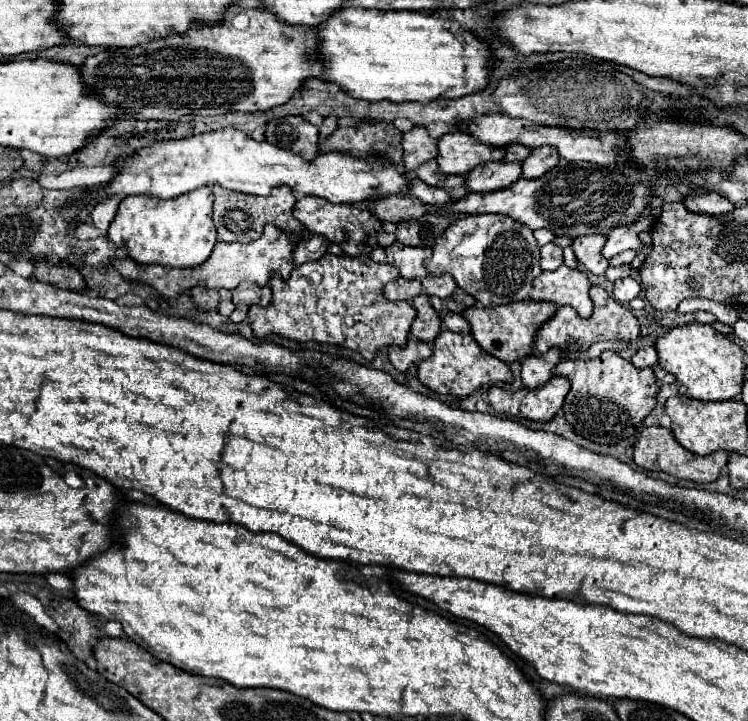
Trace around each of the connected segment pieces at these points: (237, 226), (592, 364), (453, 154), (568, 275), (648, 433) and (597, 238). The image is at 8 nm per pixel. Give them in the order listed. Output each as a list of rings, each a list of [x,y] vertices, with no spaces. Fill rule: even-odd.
[[[220,185],[212,187],[214,191],[214,225],[218,231],[218,241],[226,241],[226,243],[250,243],[256,241],[266,223],[276,225],[280,231],[284,231],[286,235],[290,235],[290,239],[298,239],[304,231],[302,223],[294,219],[292,209],[296,203],[296,197],[292,195],[290,187],[276,187],[270,195],[266,197],[256,197],[256,195],[244,195],[244,193],[236,193],[236,191],[228,191]]]
[[[604,351],[600,357],[588,359],[588,361],[560,361],[558,367],[554,369],[554,375],[562,375],[570,381],[572,389],[564,401],[564,417],[574,427],[574,431],[588,441],[596,441],[596,443],[604,443],[604,445],[614,445],[614,443],[626,441],[642,429],[644,417],[650,415],[650,411],[656,407],[658,387],[656,387],[654,371],[636,369],[630,361],[622,359],[618,353],[612,353],[612,351]]]
[[[452,131],[438,139],[438,169],[446,175],[466,175],[476,165],[504,159],[502,147],[488,147],[464,131]]]
[[[560,265],[556,271],[542,271],[534,281],[530,299],[550,301],[554,305],[570,305],[580,317],[592,315],[592,301],[588,297],[590,281],[586,273]]]
[[[646,427],[640,433],[640,439],[634,445],[634,463],[638,467],[648,469],[648,471],[652,471],[652,469],[664,471],[664,473],[670,473],[678,479],[688,479],[688,481],[694,481],[694,483],[712,483],[712,481],[716,481],[722,467],[728,463],[728,459],[730,459],[728,451],[716,451],[712,455],[700,457],[700,455],[684,449],[676,441],[672,431],[666,429],[666,427]]]
[[[586,235],[586,237],[576,237],[572,241],[572,249],[578,257],[578,261],[586,267],[588,273],[592,275],[604,275],[608,269],[608,261],[602,257],[602,247],[606,243],[604,235]]]

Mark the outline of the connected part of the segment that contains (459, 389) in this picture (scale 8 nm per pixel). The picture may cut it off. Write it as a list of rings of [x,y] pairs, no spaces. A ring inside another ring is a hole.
[[[444,329],[432,343],[434,353],[418,365],[418,379],[440,395],[452,395],[456,399],[468,397],[472,391],[486,383],[512,383],[512,373],[508,365],[490,353],[486,353],[472,335],[460,335]]]

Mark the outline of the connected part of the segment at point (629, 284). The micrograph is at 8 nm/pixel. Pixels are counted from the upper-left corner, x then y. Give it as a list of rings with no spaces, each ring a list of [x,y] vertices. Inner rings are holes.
[[[626,277],[626,279],[620,279],[614,283],[614,293],[612,297],[618,301],[618,303],[630,303],[634,297],[638,297],[640,293],[640,285],[638,281],[634,281],[632,277]]]

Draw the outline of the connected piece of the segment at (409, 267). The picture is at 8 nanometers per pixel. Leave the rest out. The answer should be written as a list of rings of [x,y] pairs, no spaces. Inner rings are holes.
[[[402,243],[386,247],[386,263],[398,267],[404,279],[424,279],[428,275],[424,261],[430,257],[432,249],[428,247],[408,247]]]

